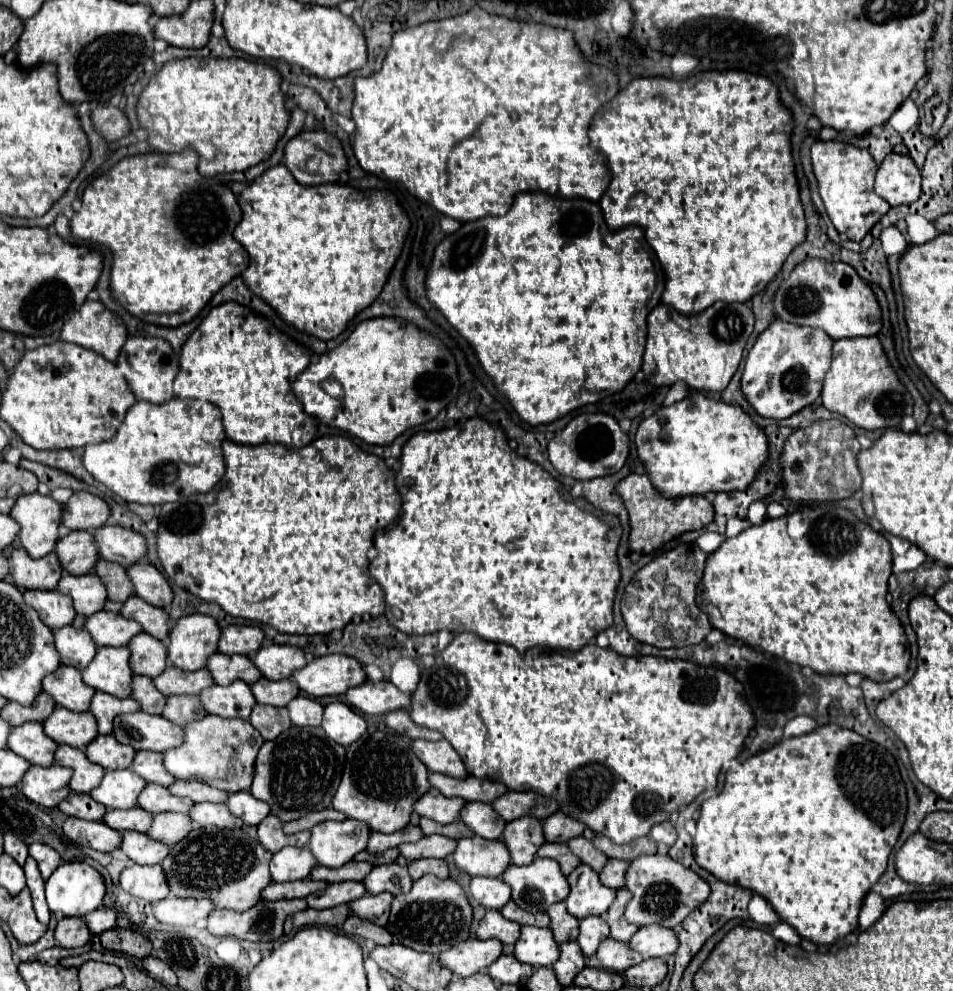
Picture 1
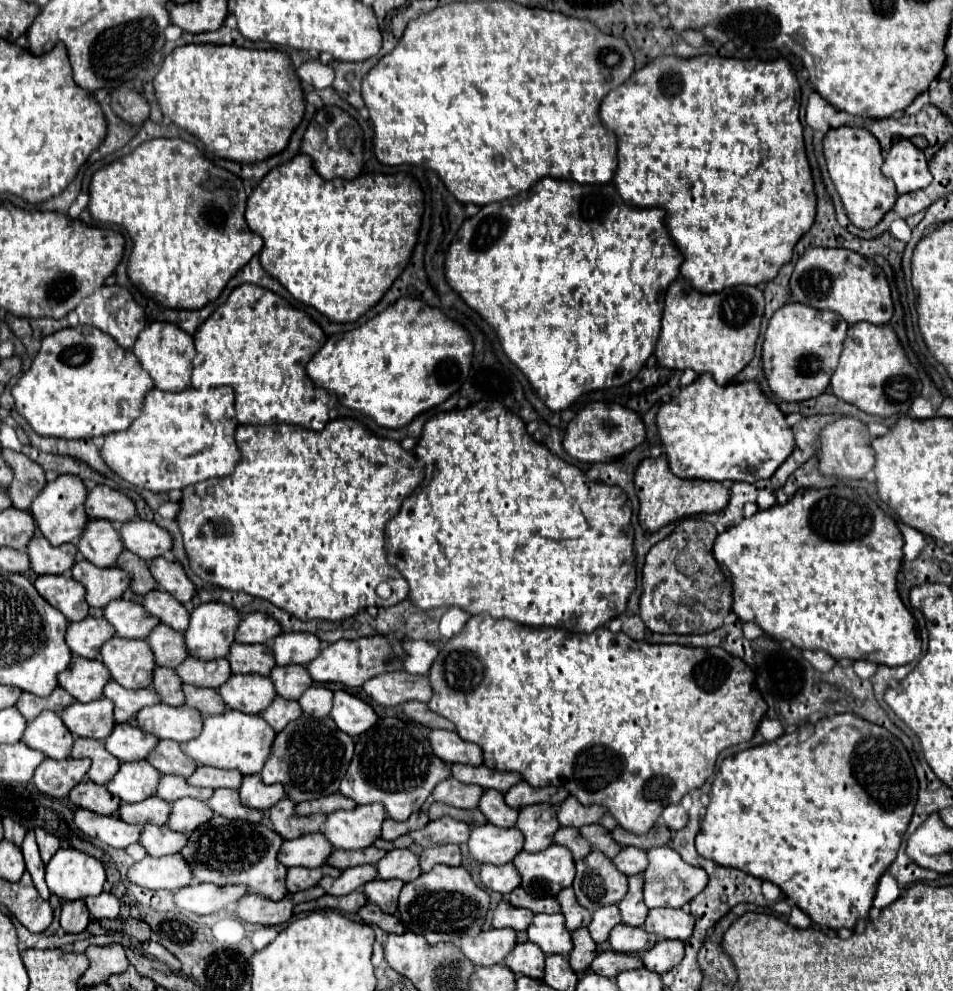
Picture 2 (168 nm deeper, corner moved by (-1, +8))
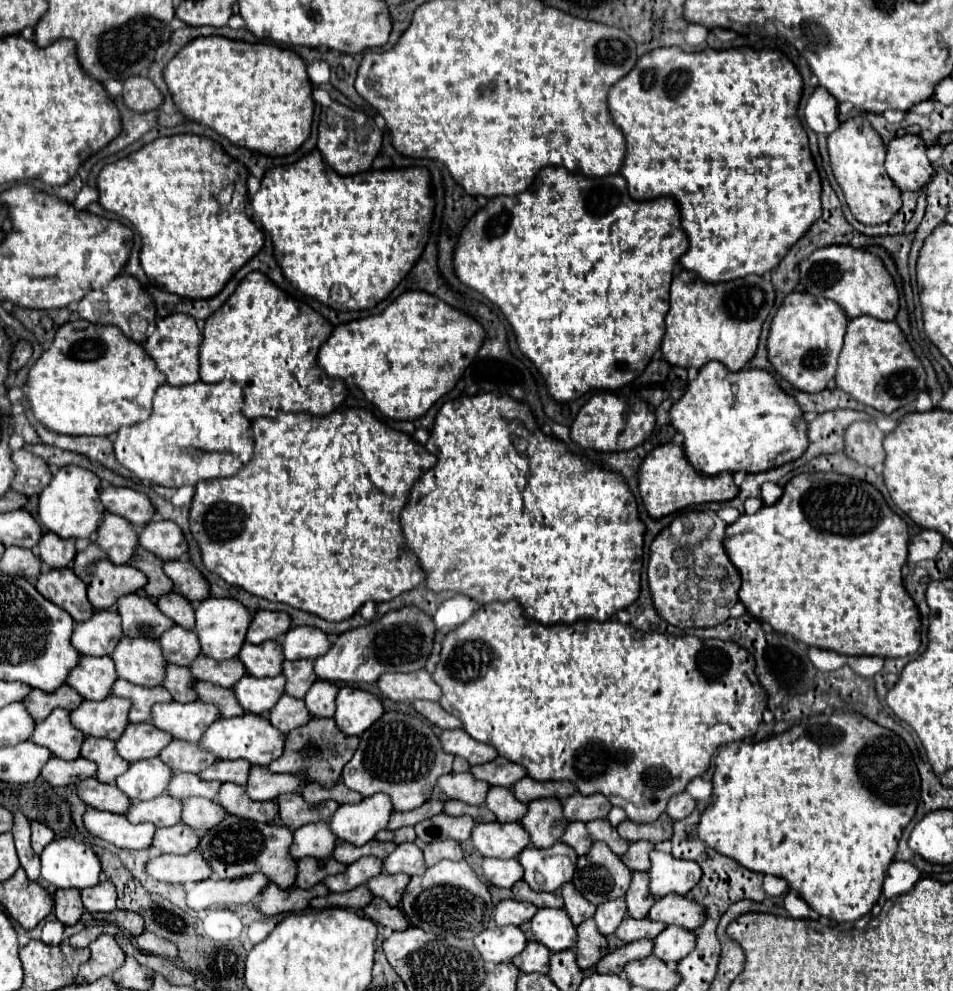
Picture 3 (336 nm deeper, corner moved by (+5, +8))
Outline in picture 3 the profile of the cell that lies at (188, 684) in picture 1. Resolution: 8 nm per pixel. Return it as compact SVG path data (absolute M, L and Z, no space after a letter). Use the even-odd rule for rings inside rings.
M199 655L191 663L191 673L199 681L209 681L219 687L231 687L235 685L245 673L245 665L239 659L227 659L227 661L213 661L211 657Z

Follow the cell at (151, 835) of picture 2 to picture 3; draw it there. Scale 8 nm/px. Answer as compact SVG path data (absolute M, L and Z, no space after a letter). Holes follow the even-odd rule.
M177 823L173 827L157 829L153 845L159 847L163 853L183 855L183 853L195 851L199 847L199 839L201 839L201 835L195 829L191 829L183 823Z

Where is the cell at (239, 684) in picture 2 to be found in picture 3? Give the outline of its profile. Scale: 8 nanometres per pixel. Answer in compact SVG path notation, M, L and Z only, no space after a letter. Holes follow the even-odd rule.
M245 675L233 687L233 691L247 713L265 715L275 707L279 697L285 693L285 677L277 675L277 677L257 679L257 677Z

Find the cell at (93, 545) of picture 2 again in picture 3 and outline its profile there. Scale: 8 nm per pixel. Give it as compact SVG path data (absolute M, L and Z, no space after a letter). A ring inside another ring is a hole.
M105 513L105 519L97 529L97 543L107 551L115 565L127 565L135 555L139 535L125 517Z

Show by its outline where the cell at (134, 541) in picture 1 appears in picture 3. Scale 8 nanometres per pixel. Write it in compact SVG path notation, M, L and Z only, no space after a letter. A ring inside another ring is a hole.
M151 521L145 525L139 533L139 545L163 561L181 559L189 551L189 543L181 527L173 521Z

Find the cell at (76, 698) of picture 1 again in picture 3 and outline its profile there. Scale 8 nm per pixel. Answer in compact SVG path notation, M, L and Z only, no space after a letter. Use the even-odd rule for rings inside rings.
M83 655L79 665L71 671L67 683L75 687L85 699L99 701L109 697L115 679L117 679L117 671L111 657Z

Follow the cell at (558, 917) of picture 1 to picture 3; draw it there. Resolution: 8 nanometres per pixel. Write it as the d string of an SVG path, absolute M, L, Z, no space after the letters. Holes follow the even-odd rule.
M567 883L567 885L563 885L561 887L561 895L563 895L563 899L565 899L565 909L567 909L567 913L569 913L569 917L571 917L571 921L575 923L575 925L579 925L581 921L585 921L585 919L589 919L589 917L593 917L595 915L595 905L593 903L589 903L575 887L573 887L573 883Z

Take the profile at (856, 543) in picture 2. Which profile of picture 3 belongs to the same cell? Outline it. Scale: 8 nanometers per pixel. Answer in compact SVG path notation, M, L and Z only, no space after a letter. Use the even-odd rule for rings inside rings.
M801 473L795 475L787 485L781 501L775 505L763 505L755 515L741 515L735 523L727 527L727 541L725 549L731 561L737 565L741 571L743 585L739 589L739 599L747 605L749 613L755 619L763 619L763 623L769 623L775 631L779 633L789 633L795 639L803 641L809 647L819 647L819 649L829 649L837 651L841 655L879 655L879 657L907 657L915 655L919 645L921 645L921 617L919 609L913 603L911 595L903 587L903 577L901 569L907 563L907 545L909 545L909 527L907 523L885 503L883 495L867 481L861 481L857 477L841 475L841 473Z

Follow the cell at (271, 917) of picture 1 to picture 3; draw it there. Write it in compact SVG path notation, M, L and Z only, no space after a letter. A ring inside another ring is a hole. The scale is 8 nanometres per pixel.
M271 883L263 895L257 901L259 911L263 911L265 915L277 915L277 913L295 913L295 911L303 911L309 907L309 901L319 897L319 895L327 895L329 889L327 885L319 883L311 889L299 889L299 887L289 887L289 889L281 889L279 885Z

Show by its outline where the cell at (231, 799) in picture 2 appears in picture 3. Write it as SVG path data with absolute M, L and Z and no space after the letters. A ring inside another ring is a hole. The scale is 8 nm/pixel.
M223 783L217 801L225 807L227 813L249 819L249 821L269 823L279 813L277 801L259 801L257 803L247 795L245 785L237 785L237 783Z

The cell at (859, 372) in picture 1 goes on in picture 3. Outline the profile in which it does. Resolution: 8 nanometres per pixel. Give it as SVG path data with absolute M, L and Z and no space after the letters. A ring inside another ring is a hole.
M867 315L849 321L835 375L839 389L855 397L859 403L871 405L883 413L893 413L915 401L925 389L925 377L921 361L915 357L907 337L895 321L881 321Z

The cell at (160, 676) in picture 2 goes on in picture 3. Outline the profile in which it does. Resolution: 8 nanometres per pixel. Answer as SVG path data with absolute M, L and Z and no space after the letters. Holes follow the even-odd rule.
M167 665L167 675L163 681L163 687L173 695L175 701L179 701L179 703L195 701L197 699L195 683L197 683L197 679L191 677L189 667Z

